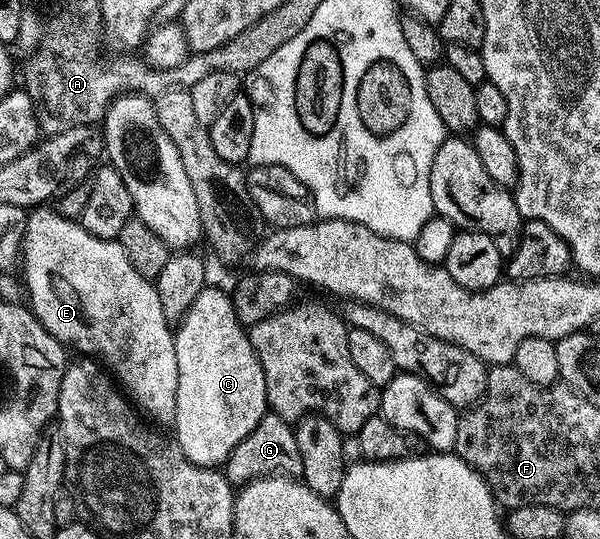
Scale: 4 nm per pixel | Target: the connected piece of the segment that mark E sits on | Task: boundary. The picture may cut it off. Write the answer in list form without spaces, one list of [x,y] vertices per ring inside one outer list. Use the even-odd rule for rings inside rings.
[[[43,205],[26,216],[23,258],[26,285],[30,289],[28,306],[42,322],[42,328],[67,348],[75,347],[78,350],[75,352],[105,364],[143,416],[151,415],[155,424],[173,424],[178,388],[174,331],[164,317],[164,309],[160,309],[160,297],[153,282],[140,277],[140,273],[132,269],[132,261],[128,261],[122,246],[115,240],[101,239],[88,233],[81,222],[66,219],[57,210]]]

